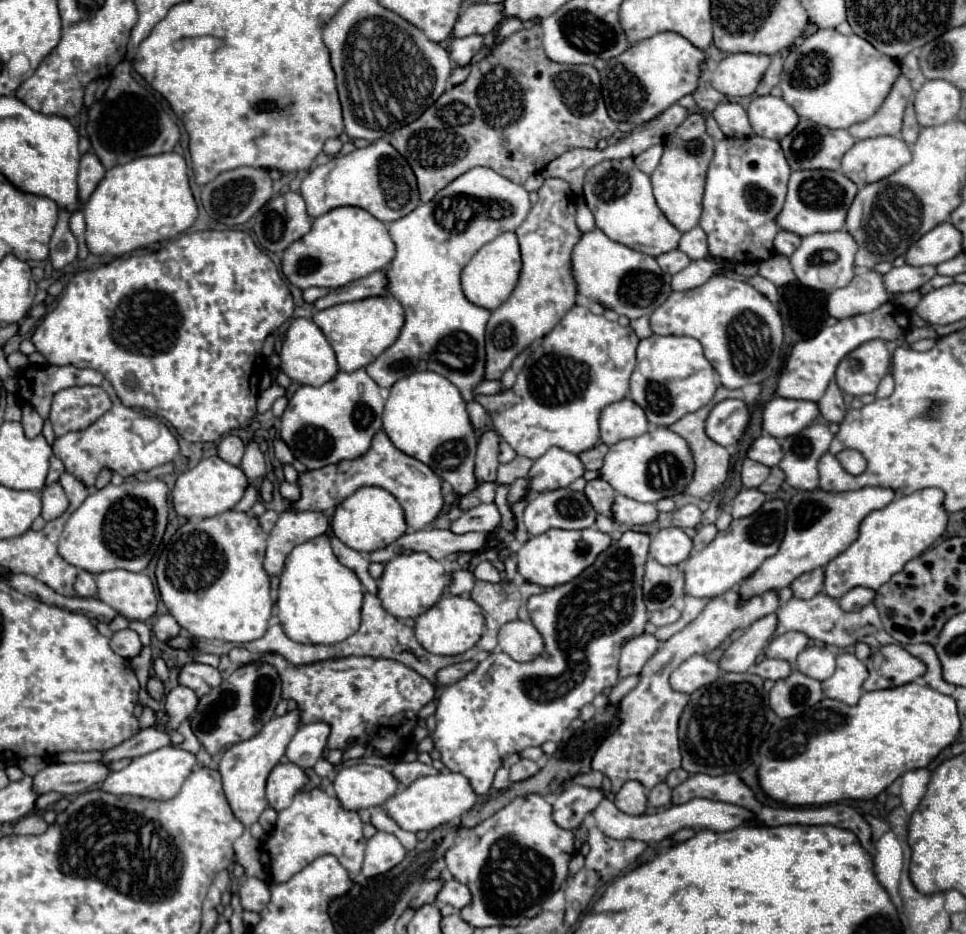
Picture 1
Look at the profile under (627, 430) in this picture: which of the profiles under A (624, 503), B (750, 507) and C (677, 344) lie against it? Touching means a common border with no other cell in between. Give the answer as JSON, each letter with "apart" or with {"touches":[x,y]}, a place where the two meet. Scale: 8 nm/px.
{"A":"apart","B":"apart","C":{"touches":[638,406]}}

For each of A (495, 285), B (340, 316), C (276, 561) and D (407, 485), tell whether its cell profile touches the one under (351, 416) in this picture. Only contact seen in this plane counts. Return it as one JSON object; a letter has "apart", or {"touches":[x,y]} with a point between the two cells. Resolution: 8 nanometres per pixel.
{"A":"apart","B":{"touches":[351,371]},"C":"apart","D":{"touches":[351,458]}}

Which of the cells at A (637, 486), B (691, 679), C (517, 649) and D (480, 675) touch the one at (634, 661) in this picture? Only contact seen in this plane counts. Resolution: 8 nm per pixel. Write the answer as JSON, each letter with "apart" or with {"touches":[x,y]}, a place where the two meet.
{"A":"apart","B":"apart","C":"apart","D":{"touches":[620,653]}}

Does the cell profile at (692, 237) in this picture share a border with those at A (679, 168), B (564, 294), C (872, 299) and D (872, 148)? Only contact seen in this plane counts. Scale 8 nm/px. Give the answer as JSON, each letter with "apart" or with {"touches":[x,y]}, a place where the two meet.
{"A":{"touches":[690,229]},"B":"apart","C":"apart","D":"apart"}

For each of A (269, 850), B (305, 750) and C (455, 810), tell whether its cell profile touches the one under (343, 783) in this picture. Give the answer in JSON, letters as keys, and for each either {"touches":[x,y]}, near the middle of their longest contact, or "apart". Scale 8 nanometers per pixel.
{"A":{"touches":[342,805]},"B":"apart","C":{"touches":[390,796]}}

